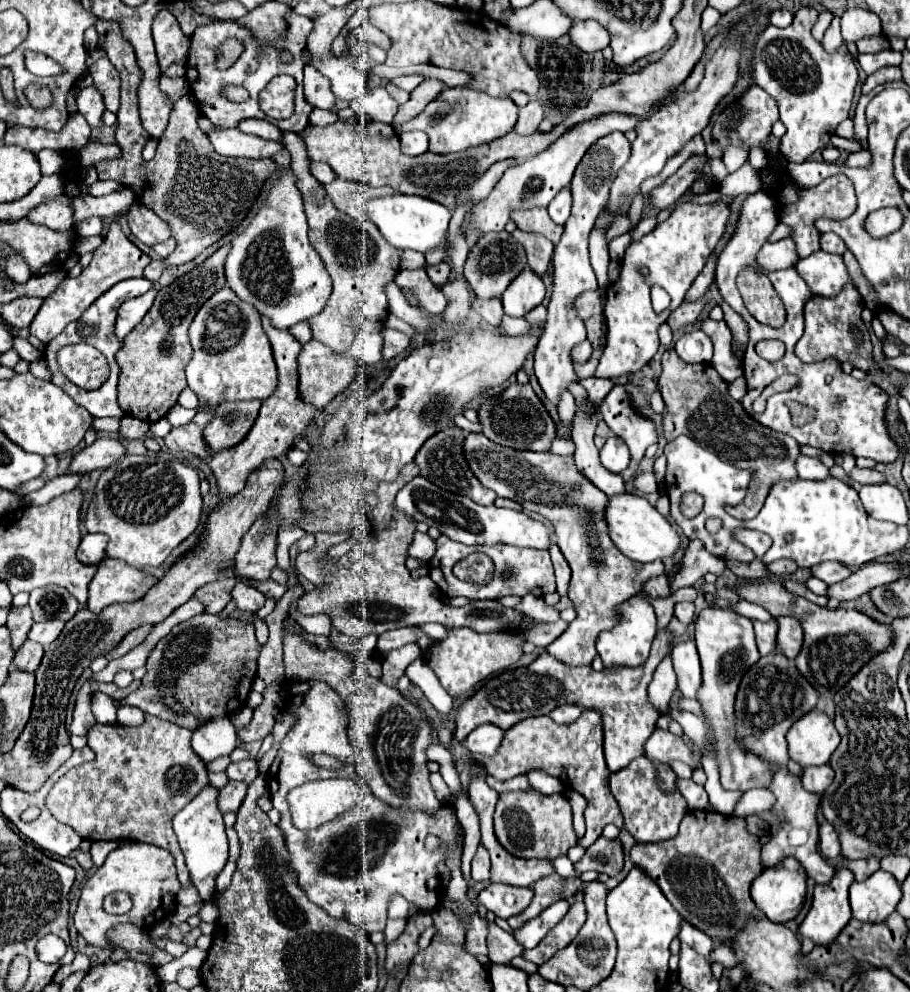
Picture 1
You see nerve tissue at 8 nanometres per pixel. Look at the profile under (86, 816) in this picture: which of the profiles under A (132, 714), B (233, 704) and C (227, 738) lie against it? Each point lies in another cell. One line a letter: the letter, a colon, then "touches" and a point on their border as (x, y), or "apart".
A: touches (132, 726)
B: touches (170, 721)
C: touches (194, 750)

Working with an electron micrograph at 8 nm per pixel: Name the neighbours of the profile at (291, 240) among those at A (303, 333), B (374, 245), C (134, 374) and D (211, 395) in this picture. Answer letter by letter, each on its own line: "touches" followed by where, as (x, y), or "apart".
A: touches (297, 322)
B: touches (311, 244)
C: touches (225, 261)
D: touches (243, 300)

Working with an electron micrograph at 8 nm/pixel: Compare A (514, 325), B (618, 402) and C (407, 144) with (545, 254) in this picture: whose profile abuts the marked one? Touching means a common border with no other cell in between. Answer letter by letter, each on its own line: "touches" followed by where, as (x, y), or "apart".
A: apart
B: apart
C: apart

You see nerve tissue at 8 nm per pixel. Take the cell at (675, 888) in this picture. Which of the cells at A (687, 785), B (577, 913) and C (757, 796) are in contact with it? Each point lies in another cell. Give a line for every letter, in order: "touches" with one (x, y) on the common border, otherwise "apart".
A: touches (698, 809)
B: apart
C: touches (739, 816)

